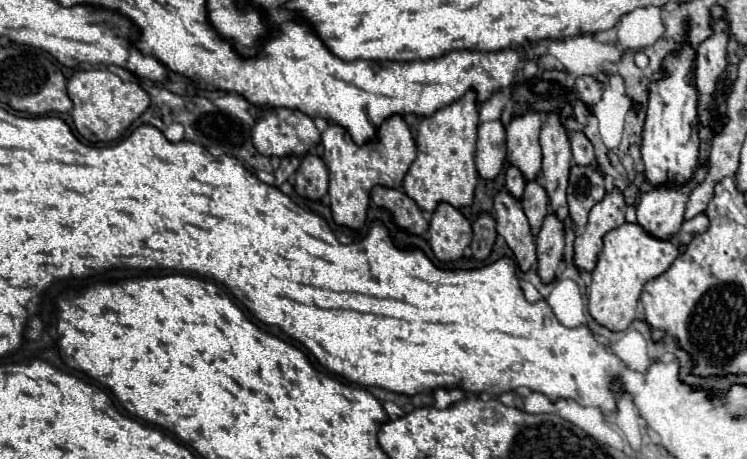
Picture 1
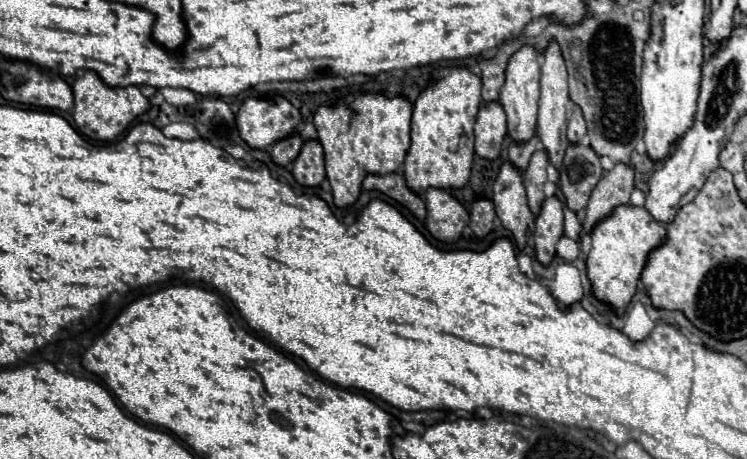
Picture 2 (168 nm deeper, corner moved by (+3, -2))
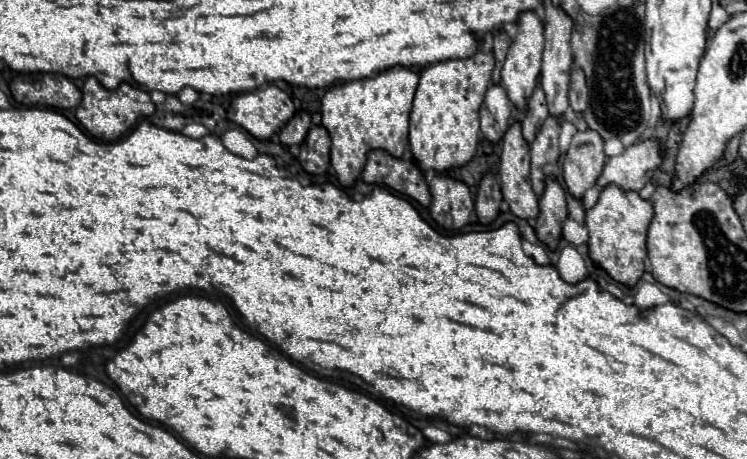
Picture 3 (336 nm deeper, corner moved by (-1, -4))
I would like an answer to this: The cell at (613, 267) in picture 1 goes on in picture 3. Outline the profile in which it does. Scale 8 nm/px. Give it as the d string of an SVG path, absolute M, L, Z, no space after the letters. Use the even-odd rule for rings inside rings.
M607 185L601 189L597 205L587 211L585 227L589 231L589 257L591 261L603 269L613 281L623 283L627 287L635 287L641 275L645 273L647 259L647 229L653 221L653 205L639 197L639 193L623 191L617 185Z

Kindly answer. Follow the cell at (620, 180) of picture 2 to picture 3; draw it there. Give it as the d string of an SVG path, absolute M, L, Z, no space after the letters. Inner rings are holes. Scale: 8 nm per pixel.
M651 139L639 141L627 147L621 155L607 159L597 187L603 189L613 183L625 191L641 191L645 183L649 183L653 169L657 169L659 163L661 155L657 143Z

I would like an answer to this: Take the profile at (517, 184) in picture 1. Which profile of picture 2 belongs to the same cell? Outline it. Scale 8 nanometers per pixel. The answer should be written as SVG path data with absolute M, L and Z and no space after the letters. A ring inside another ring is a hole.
M537 135L531 137L531 139L525 141L525 143L515 143L515 141L511 141L511 145L509 145L509 161L511 161L517 169L525 171L529 159L531 159L531 156L533 155L533 151L543 149L544 147L541 139L539 139Z

